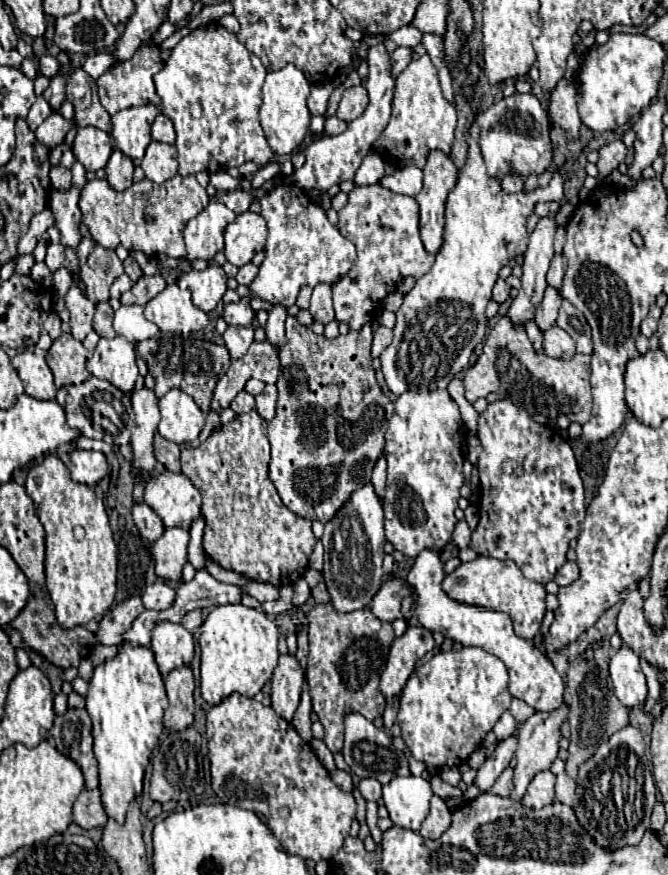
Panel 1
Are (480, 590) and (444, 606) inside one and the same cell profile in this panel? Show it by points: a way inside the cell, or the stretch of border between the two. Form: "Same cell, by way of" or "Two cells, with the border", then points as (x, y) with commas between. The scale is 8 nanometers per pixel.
Two cells, with the border (445, 574), (442, 581), (442, 589), (452, 599), (467, 603), (468, 605), (477, 605), (486, 609), (507, 613), (512, 620), (515, 633)

